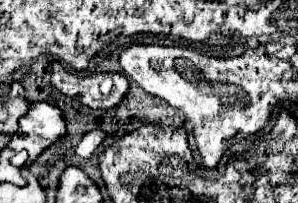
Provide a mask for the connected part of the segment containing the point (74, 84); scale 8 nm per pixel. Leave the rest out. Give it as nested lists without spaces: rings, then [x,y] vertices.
[[[52,61],[52,85],[66,97],[90,109],[112,109],[128,91],[128,79],[120,73],[70,73],[58,61]]]

